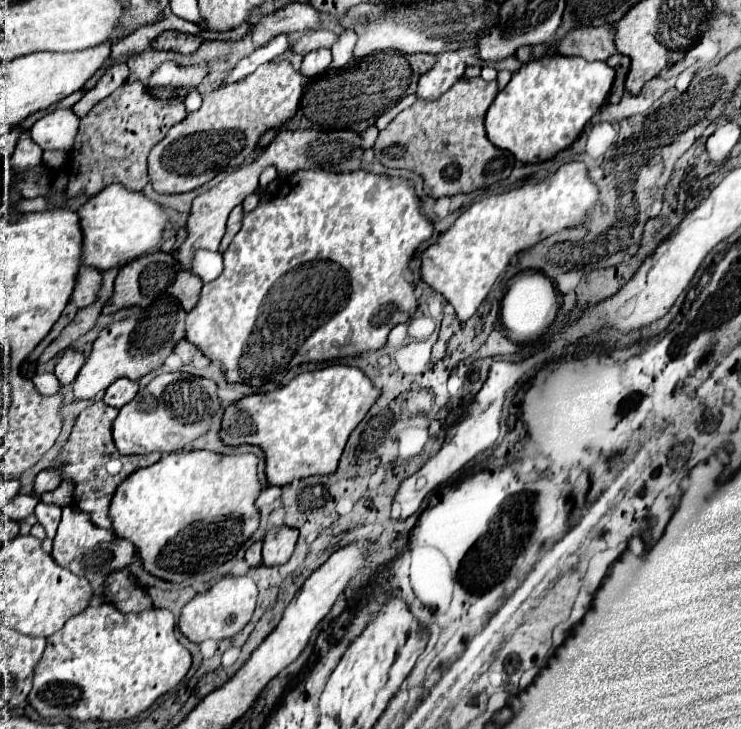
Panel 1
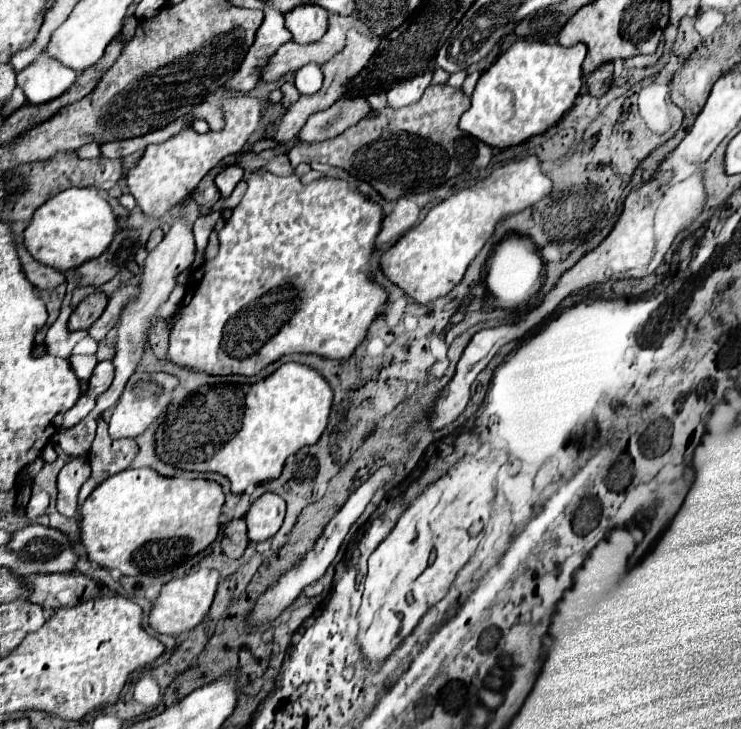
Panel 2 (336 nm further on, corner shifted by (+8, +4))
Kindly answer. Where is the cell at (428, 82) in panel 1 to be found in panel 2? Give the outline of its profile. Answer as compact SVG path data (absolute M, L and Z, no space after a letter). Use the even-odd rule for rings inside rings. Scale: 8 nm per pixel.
M430 69L430 71L424 73L424 75L412 77L412 79L404 81L404 83L398 83L396 87L392 87L392 89L388 91L388 105L390 105L392 109L402 109L402 107L414 105L414 103L422 97L424 89L430 85L432 75L434 75L434 69Z

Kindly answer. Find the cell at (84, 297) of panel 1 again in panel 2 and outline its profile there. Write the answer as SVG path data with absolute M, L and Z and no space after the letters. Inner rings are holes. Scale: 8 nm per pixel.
M20 243L18 245L18 255L20 255L20 261L22 261L22 269L24 273L28 275L28 281L40 289L40 291L54 291L58 285L62 285L66 281L64 273L60 273L58 269L54 267L46 267L42 263L38 263L28 251L26 247Z

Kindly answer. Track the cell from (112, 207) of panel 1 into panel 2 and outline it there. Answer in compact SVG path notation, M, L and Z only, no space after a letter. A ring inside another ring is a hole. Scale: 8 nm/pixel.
M70 187L48 199L48 203L36 211L30 225L24 229L24 245L40 263L58 271L68 271L80 267L92 257L100 257L100 253L112 243L116 227L118 215L98 189Z

